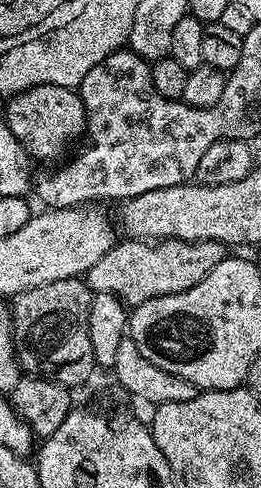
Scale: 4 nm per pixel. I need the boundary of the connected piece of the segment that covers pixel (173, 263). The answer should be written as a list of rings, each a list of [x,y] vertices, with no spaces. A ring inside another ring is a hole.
[[[128,237],[122,240],[122,243],[121,240],[114,242],[113,248],[103,253],[95,265],[91,265],[87,272],[87,282],[90,291],[111,293],[130,308],[139,306],[143,301],[171,293],[183,293],[199,285],[199,281],[203,281],[203,277],[207,277],[207,273],[211,273],[211,269],[215,269],[215,265],[227,257],[226,244],[219,241],[146,241]]]

